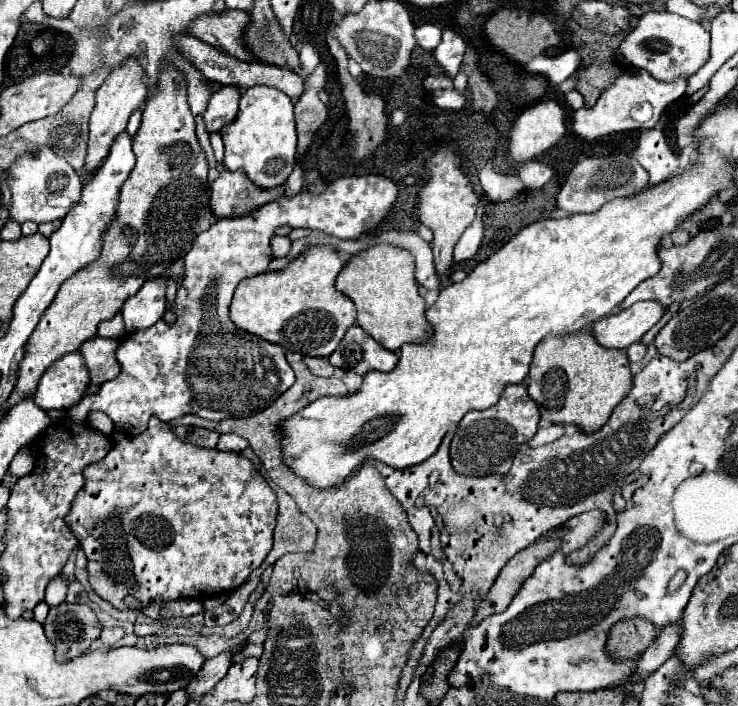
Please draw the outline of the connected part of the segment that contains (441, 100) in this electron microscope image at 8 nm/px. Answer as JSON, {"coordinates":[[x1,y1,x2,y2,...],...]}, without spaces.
{"coordinates":[[456,89,437,90,433,93,433,103,442,109,459,110,464,105,464,93]]}

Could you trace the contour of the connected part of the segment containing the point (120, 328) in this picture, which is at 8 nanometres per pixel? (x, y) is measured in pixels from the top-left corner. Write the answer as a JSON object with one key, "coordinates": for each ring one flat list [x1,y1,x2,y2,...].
{"coordinates":[[114,315,114,319,108,319,106,323,102,323,102,327,98,327,98,337,106,337,106,339,122,339,126,335,124,329,124,321,122,315]]}

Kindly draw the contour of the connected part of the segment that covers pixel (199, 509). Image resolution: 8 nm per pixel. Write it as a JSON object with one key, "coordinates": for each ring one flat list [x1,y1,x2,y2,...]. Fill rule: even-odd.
{"coordinates":[[156,415,150,417,150,423,146,427,146,431,142,431,136,437,124,437,122,441,118,441,104,459,100,459,98,463,92,463,84,469,84,489,76,495,70,513,66,515,66,525,70,527,70,531,74,533,74,537,78,539,80,547,84,549,86,557,88,557,88,577,90,577,90,585,94,587,94,591,106,599,108,603,112,603,116,609,134,609,138,611,138,607,146,605,152,599,202,599,208,595,218,595,224,591,234,591,238,589,246,577,266,559,266,555,270,553,272,547,272,531,274,531,274,523,276,523,276,515,278,515,278,501,274,499,274,491,270,489,270,485,266,483,266,479,258,473,258,469,252,465,250,459,242,457,240,453,234,451,216,451,216,449,204,449,204,447,194,447,192,443,182,443,182,439,178,439,178,435,174,435,172,427,164,421,160,421],[114,529,120,535,120,539,114,539],[120,555,130,559,130,567,128,569,120,569],[112,557,116,557,116,565,110,567]]}

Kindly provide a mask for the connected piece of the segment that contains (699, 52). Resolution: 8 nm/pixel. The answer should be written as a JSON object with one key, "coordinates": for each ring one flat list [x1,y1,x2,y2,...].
{"coordinates":[[652,11,640,17,636,29,620,43,620,49,628,63,648,71,654,79,672,83,674,79,694,75,710,59,710,33,698,21,688,21,668,11]]}

